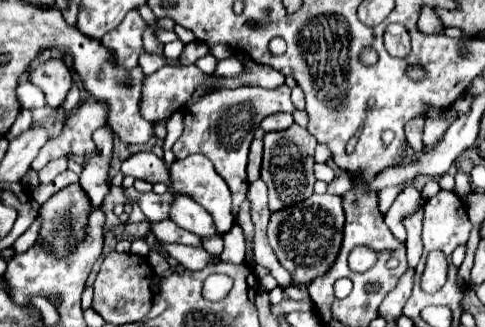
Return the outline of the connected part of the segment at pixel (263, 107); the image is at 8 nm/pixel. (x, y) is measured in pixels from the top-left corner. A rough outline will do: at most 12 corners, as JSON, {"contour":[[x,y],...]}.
{"contour":[[290,87],[218,89],[188,107],[176,159],[206,155],[246,197],[256,123],[294,113]]}

